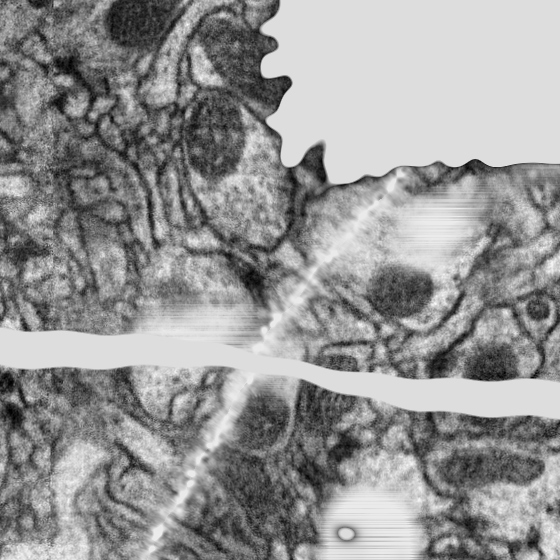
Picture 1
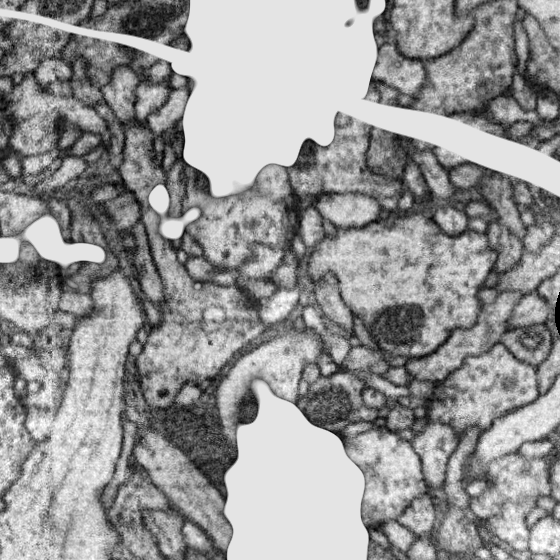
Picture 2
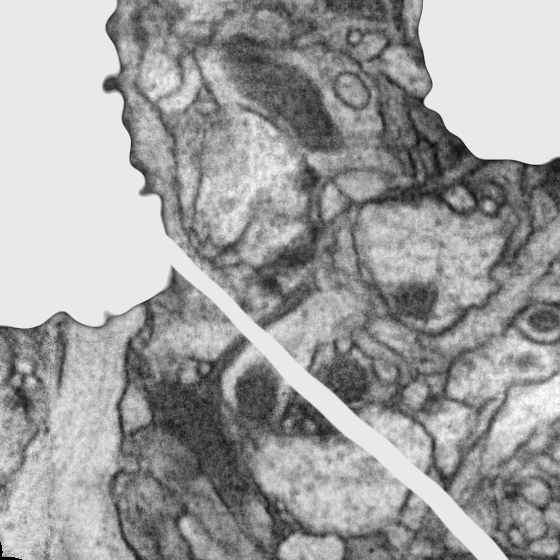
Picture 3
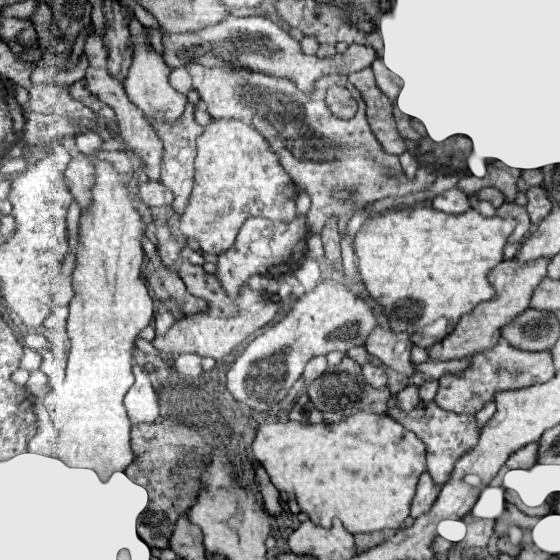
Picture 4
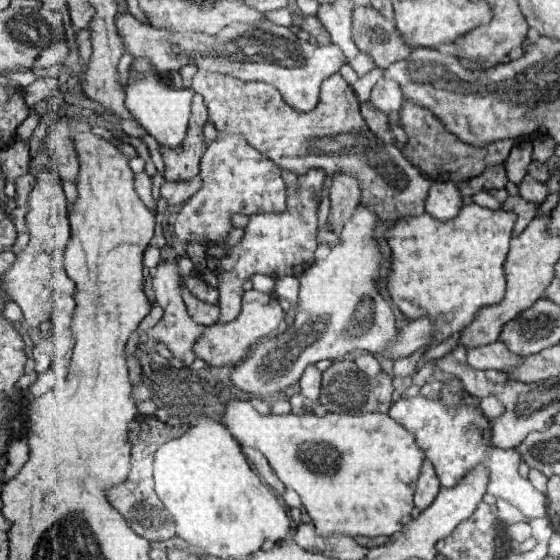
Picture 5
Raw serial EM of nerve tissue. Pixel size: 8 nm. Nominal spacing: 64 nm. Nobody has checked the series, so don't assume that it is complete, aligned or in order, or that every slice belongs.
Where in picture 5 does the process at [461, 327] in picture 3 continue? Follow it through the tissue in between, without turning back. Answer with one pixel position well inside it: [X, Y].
[530, 267]

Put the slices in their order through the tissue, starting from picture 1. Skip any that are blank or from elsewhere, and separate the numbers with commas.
1, 2, 3, 4, 5

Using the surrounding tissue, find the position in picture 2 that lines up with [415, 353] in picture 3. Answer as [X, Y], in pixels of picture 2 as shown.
[400, 377]

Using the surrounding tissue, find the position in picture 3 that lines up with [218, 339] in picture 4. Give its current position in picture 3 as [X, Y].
[214, 343]

